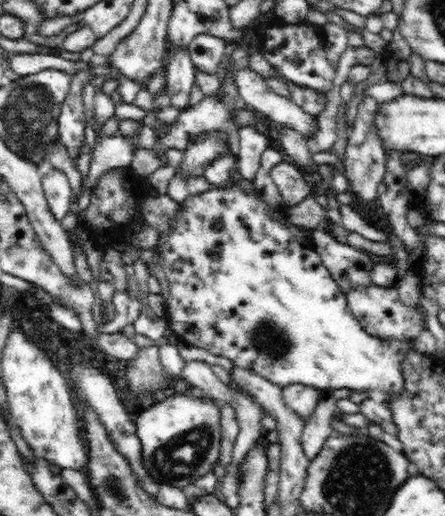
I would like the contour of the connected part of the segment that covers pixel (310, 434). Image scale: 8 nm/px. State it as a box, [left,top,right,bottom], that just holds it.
[301,389,338,461]

